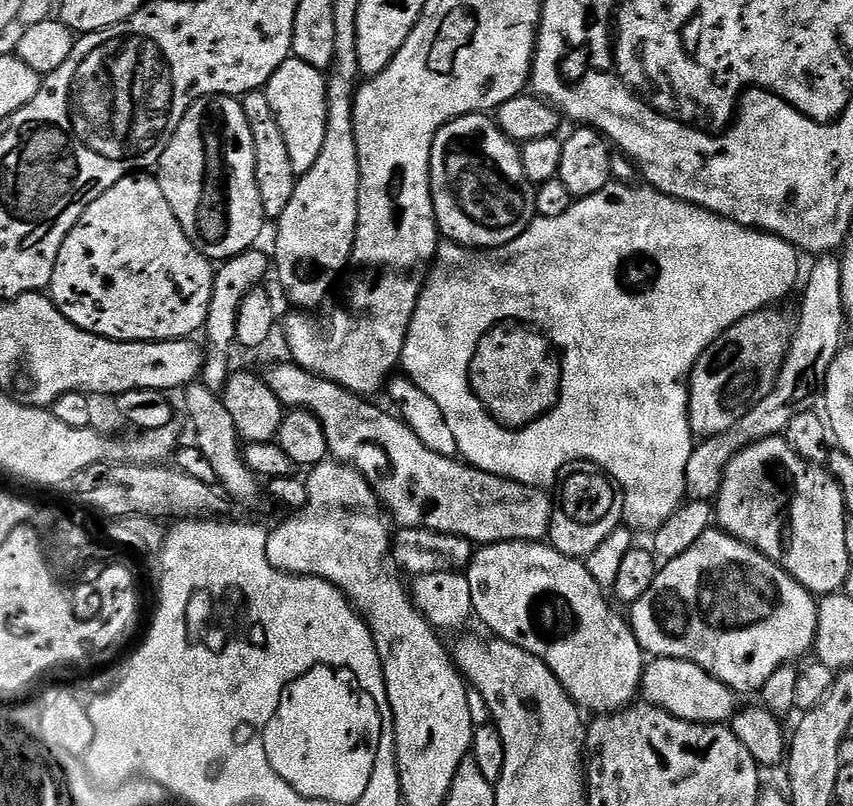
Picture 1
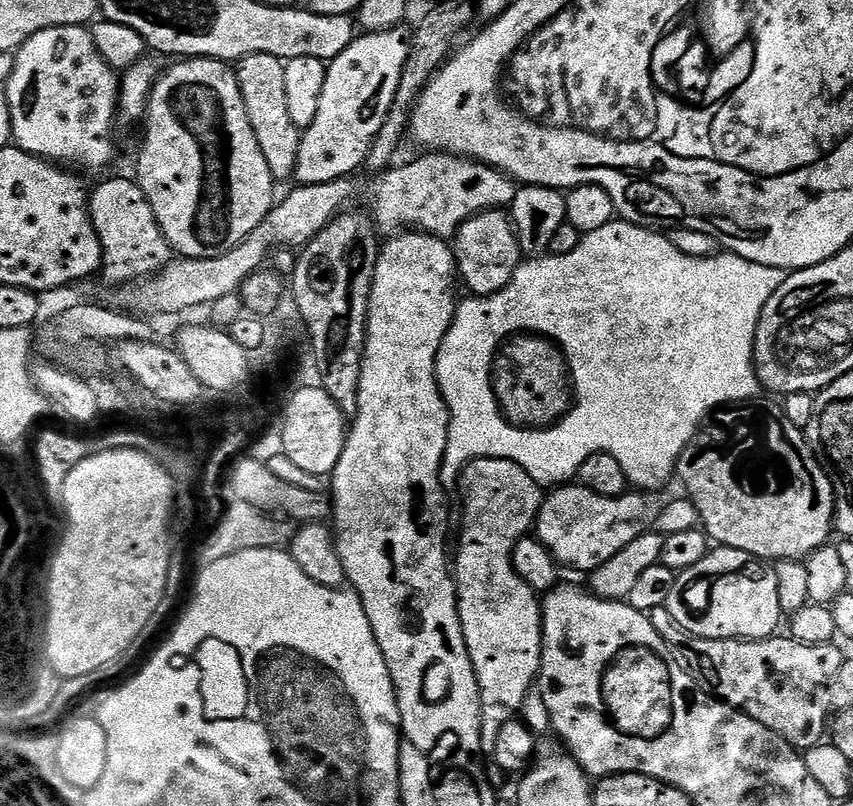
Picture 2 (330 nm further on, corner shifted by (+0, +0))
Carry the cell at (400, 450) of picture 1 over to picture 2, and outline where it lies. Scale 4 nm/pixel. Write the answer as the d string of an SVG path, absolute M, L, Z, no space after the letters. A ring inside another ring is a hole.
M560 486L543 497L536 516L534 536L557 565L569 564L584 574L592 573L602 562L610 562L618 550L625 548L645 531L648 504L640 496L600 496L583 486Z

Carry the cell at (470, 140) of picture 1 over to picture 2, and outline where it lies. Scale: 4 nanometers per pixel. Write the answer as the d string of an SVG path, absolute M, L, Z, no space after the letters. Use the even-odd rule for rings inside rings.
M503 211L479 212L471 216L454 237L456 272L464 279L472 296L492 296L510 282L522 256L518 251L515 233L509 217Z

